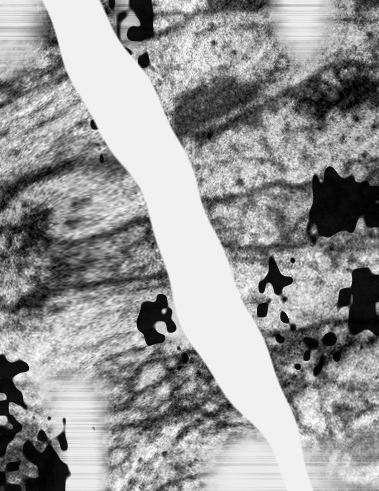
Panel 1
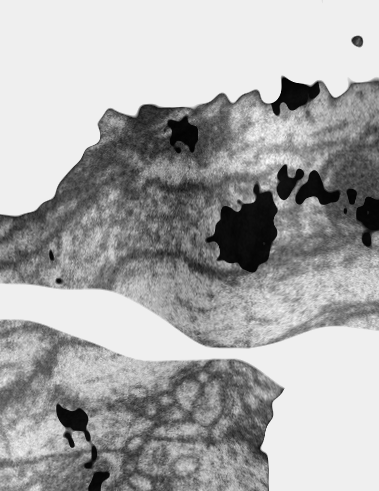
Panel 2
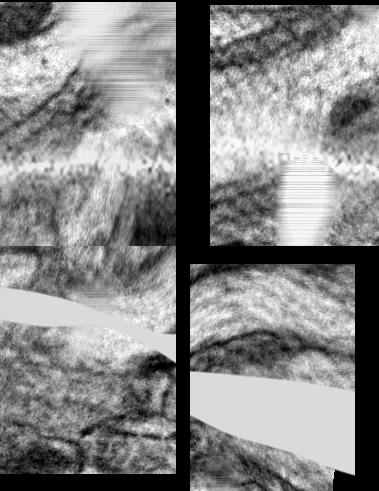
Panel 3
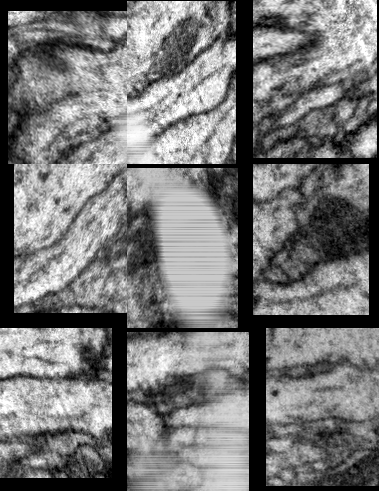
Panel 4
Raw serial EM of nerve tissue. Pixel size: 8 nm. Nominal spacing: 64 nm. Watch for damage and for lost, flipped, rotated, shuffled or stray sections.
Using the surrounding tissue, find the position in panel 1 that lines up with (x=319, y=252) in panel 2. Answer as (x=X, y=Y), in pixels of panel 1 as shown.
(x=343, y=253)

